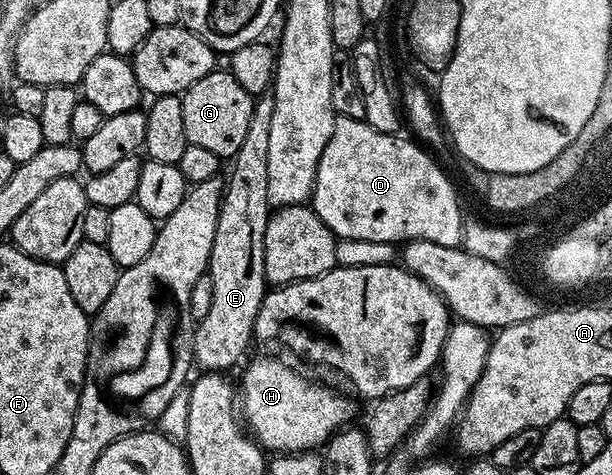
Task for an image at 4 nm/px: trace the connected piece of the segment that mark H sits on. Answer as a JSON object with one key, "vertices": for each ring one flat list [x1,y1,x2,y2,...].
{"vertices":[[262,356,252,361,242,376,240,416,249,435,267,453,312,452,321,449,335,432,353,421,350,419,354,416,355,401,346,396,322,384,313,384,298,372,286,372,282,360]]}

